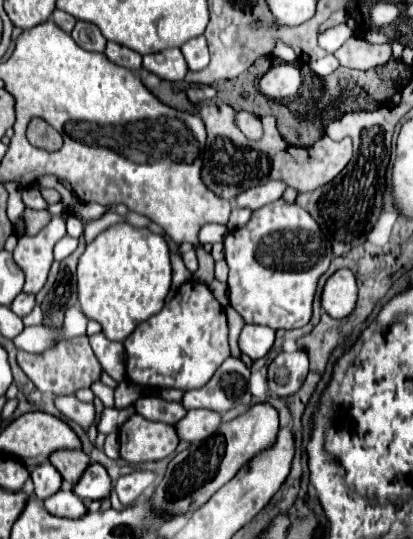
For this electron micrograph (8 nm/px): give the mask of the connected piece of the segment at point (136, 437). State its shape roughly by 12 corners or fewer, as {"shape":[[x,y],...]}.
{"shape":[[132,414],[118,432],[130,464],[162,460],[178,446],[174,426]]}

